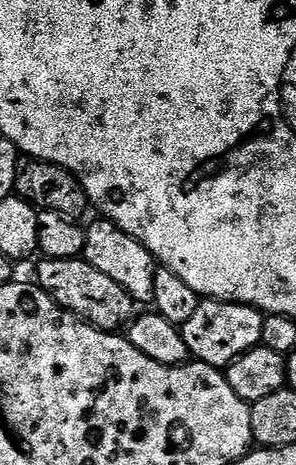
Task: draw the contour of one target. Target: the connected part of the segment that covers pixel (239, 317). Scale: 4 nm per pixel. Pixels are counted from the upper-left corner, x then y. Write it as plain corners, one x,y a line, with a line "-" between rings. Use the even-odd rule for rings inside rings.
202,300
199,301
196,313
180,329
184,344
190,349
191,359
209,366
225,368
244,352
253,350
261,343
264,315
255,306
245,306
239,302

